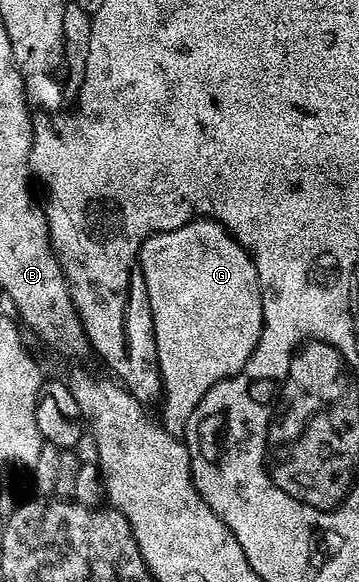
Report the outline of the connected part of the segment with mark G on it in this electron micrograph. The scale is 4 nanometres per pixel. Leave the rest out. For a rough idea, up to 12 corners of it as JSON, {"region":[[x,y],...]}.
{"region":[[223,224],[140,246],[162,427],[186,434],[264,322]]}

